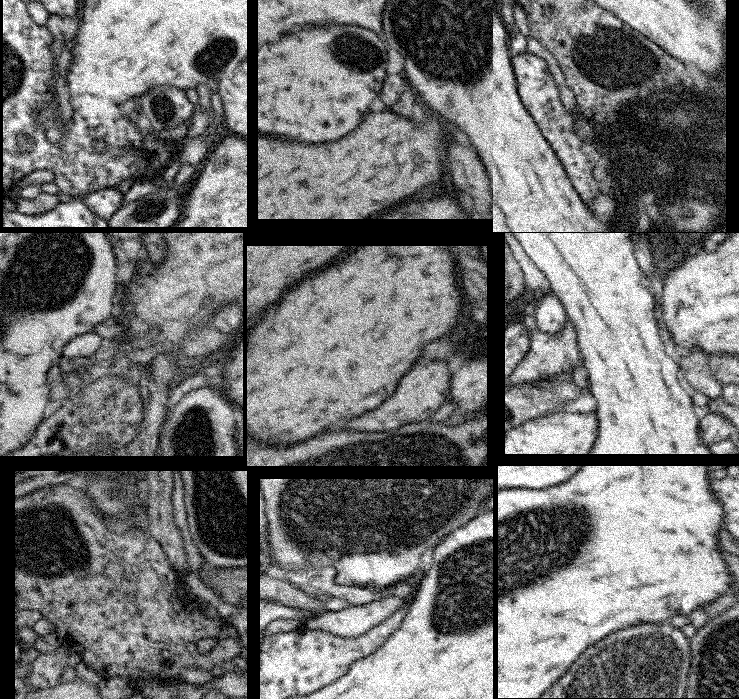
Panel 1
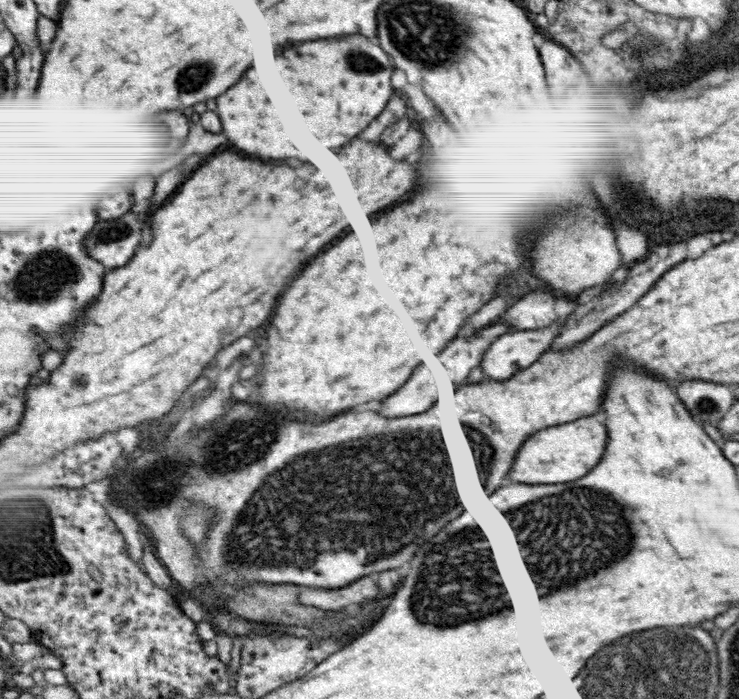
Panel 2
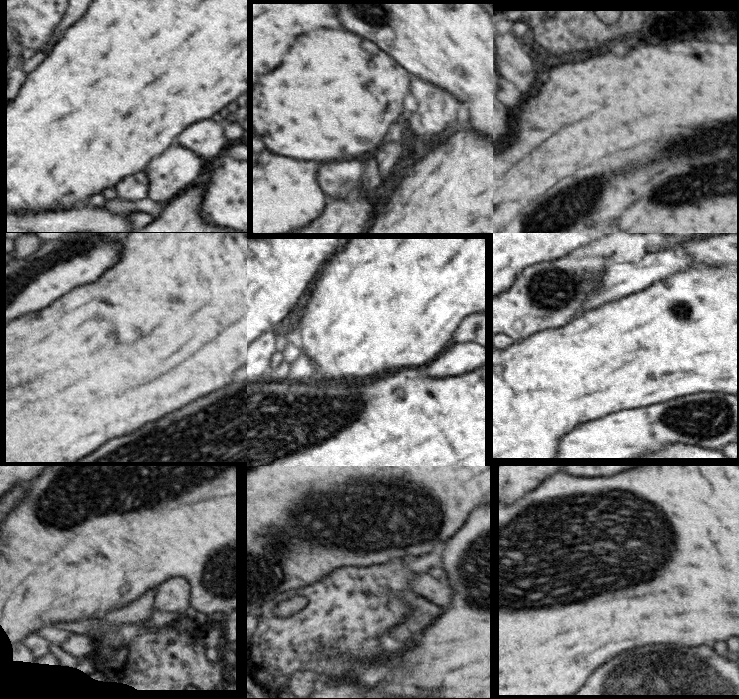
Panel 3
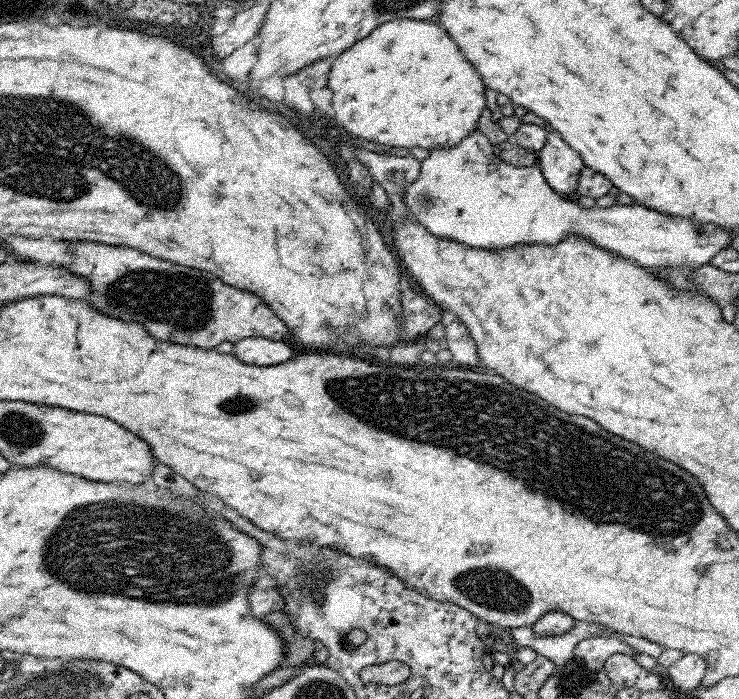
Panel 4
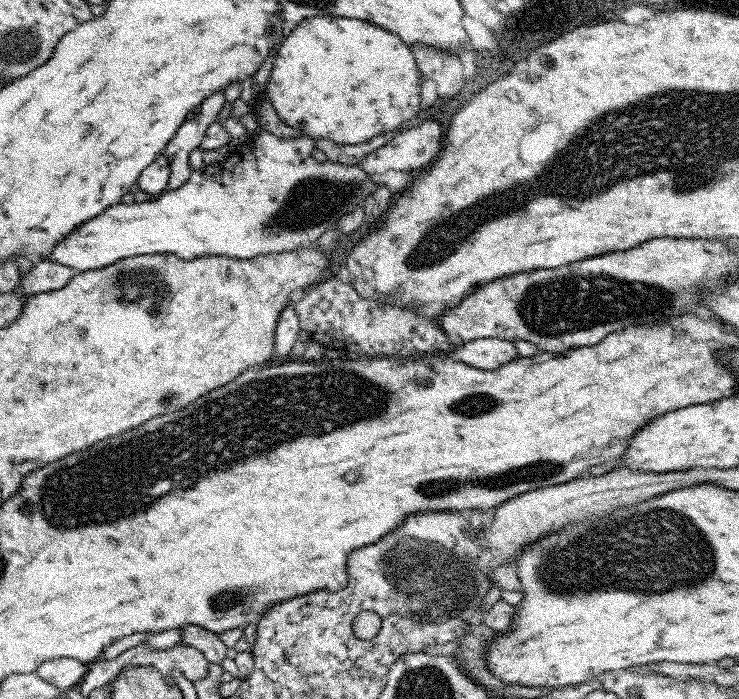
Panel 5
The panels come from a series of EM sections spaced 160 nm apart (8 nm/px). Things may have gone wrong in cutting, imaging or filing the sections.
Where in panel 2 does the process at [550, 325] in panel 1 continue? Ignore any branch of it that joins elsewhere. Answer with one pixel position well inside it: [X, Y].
[536, 312]

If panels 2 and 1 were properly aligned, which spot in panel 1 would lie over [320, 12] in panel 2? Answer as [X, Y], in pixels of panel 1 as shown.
[322, 2]

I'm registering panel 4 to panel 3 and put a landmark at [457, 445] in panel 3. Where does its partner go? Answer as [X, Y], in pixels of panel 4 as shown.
[273, 440]

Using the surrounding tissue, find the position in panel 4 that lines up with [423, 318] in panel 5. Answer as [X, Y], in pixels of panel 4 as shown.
[315, 318]

